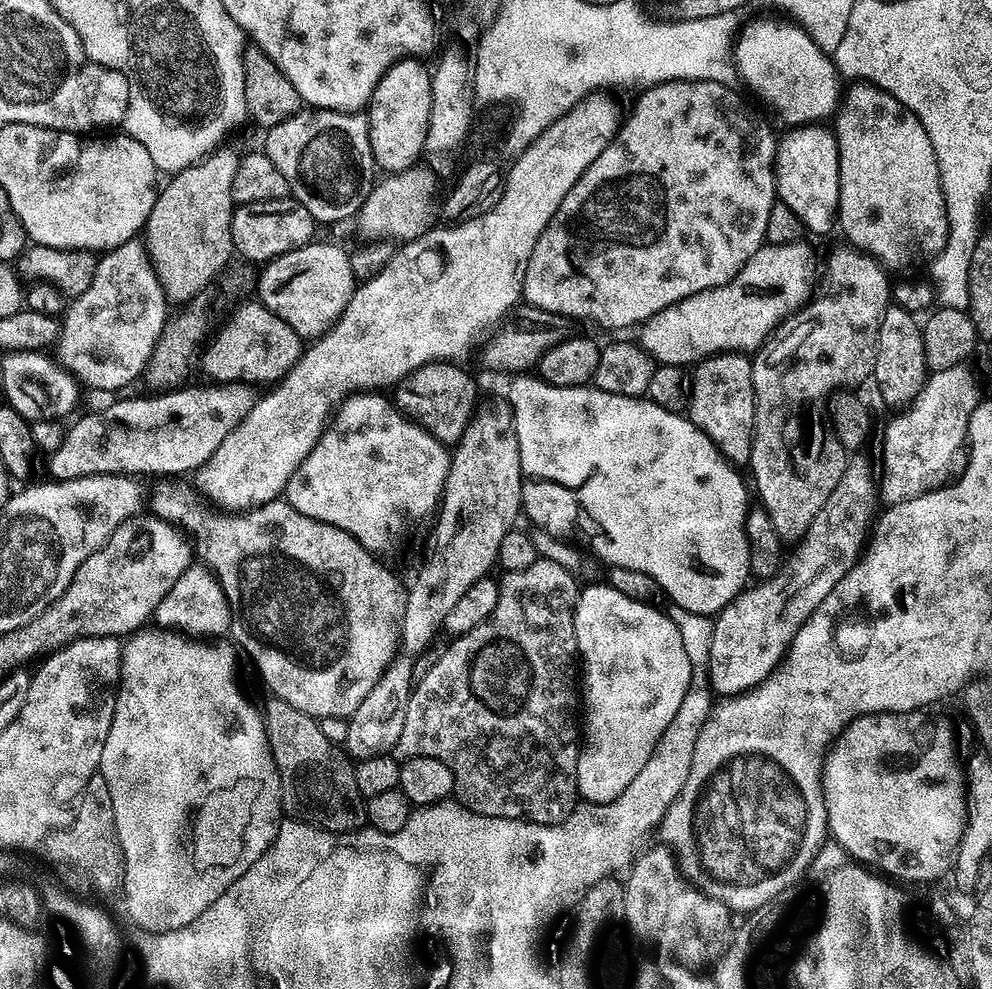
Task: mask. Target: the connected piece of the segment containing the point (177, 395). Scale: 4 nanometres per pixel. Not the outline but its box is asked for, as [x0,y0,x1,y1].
[47,382,258,480]

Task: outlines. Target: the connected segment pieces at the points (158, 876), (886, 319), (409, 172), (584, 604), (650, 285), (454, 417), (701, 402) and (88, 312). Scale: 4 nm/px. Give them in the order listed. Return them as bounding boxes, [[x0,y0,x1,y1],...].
[[98,626,280,929],[874,306,930,410],[354,168,438,242],[574,582,691,804],[523,80,778,328],[394,362,478,446],[688,352,756,465],[54,248,170,388]]

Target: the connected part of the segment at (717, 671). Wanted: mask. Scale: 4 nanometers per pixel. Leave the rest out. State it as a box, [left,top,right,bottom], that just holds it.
[709,453,880,698]

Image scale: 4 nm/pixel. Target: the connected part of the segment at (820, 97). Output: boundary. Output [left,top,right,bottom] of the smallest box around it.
[734,18,838,126]

